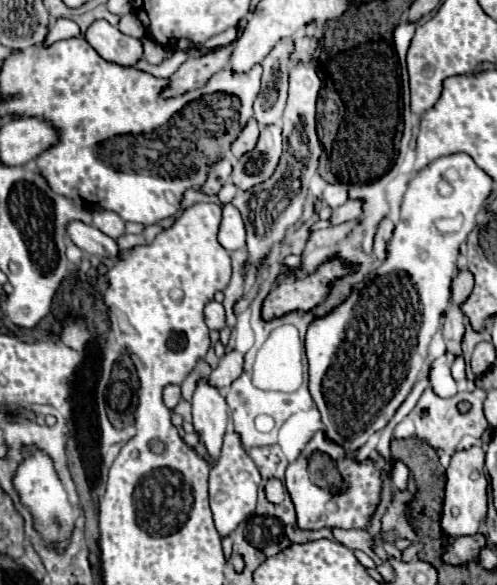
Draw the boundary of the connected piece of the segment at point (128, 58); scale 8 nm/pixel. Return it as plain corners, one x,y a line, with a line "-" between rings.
105,19
93,21
85,31
85,39
103,59
117,65
135,65
143,57
141,41
123,35

